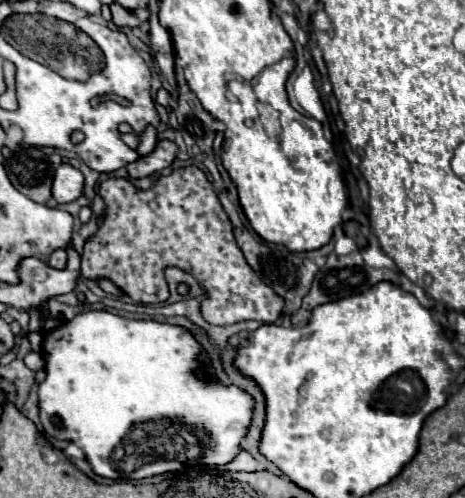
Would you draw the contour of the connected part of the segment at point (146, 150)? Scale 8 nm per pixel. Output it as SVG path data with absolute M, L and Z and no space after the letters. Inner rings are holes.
M148 126L148 128L144 130L144 134L140 136L140 146L138 146L138 154L140 154L140 156L146 156L146 154L150 154L150 152L154 150L156 142L158 142L158 138L156 138L156 128Z

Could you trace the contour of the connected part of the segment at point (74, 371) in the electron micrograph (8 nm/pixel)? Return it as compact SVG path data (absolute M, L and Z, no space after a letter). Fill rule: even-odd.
M84 312L78 314L74 320L62 324L58 330L44 334L44 360L46 360L46 378L38 386L38 404L40 404L40 422L44 426L46 436L58 438L58 440L70 440L76 446L80 446L86 452L88 462L92 464L94 472L104 478L112 480L142 480L156 474L176 472L194 464L206 464L206 466L220 466L228 464L236 458L240 452L240 442L248 434L252 412L254 412L254 398L236 384L224 384L214 376L212 360L206 356L206 350L196 340L196 336L186 330L184 326L168 324L168 322L156 322L156 320L128 320L120 318L110 312ZM54 418L62 422L62 428L54 424Z

